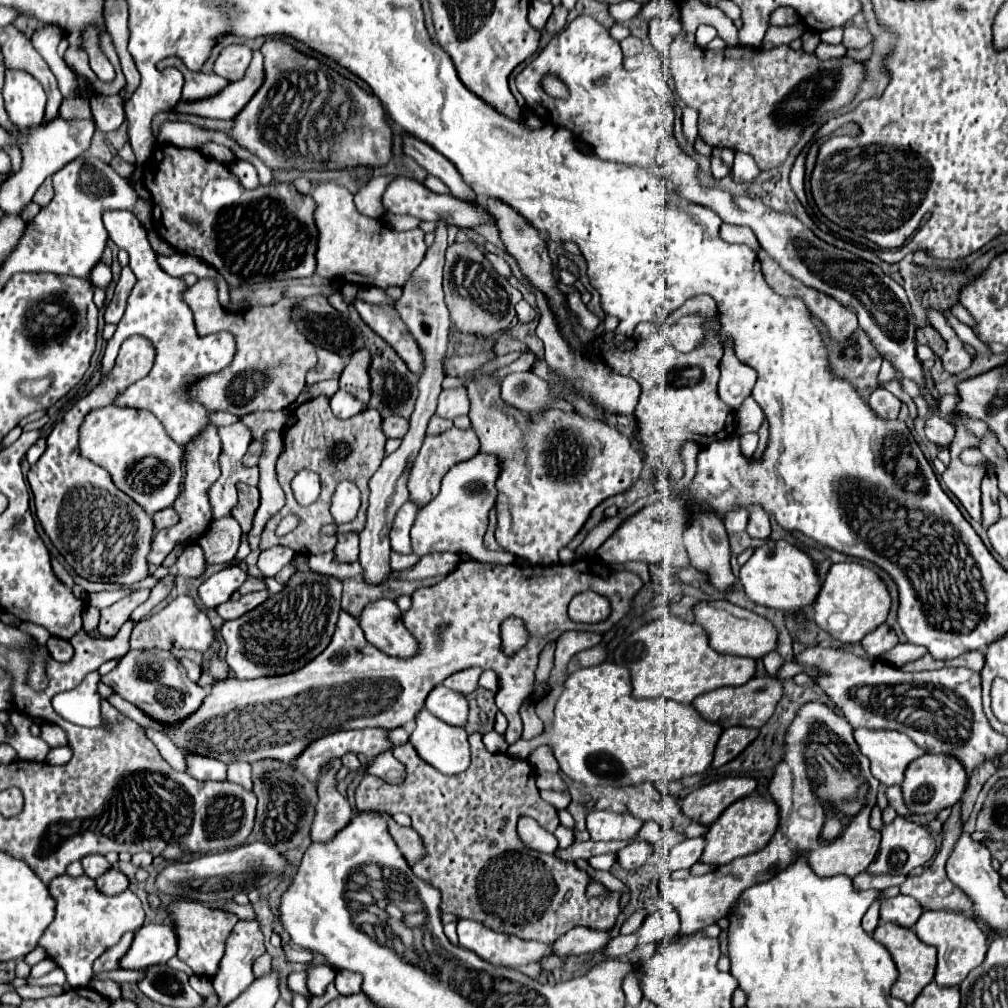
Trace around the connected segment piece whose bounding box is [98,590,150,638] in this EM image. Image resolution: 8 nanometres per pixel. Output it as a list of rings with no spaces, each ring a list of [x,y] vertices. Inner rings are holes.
[[[138,590],[132,592],[130,596],[124,596],[122,600],[118,600],[116,604],[102,608],[100,610],[100,624],[98,624],[98,632],[102,638],[112,638],[116,636],[116,632],[120,630],[120,626],[128,620],[130,612],[134,608],[138,608],[142,602],[148,600],[148,590]]]

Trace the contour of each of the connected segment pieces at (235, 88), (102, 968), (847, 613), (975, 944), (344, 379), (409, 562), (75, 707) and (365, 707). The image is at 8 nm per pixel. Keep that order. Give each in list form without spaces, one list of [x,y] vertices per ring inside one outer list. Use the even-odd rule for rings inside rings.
[[[256,50],[250,70],[246,72],[246,76],[242,80],[230,82],[218,94],[202,98],[202,100],[194,100],[194,102],[178,100],[178,104],[172,108],[172,112],[234,120],[240,114],[242,106],[246,106],[250,102],[250,98],[258,92],[258,88],[262,84],[264,84],[264,56]]]
[[[126,932],[116,946],[112,946],[106,954],[102,954],[102,956],[94,962],[94,974],[120,968],[120,966],[118,966],[118,958],[122,958],[122,954],[126,954],[126,950],[130,948],[132,938],[134,938],[134,934],[132,934],[132,932]]]
[[[838,562],[832,564],[812,610],[814,622],[832,638],[838,638],[840,642],[860,642],[862,636],[886,622],[890,606],[890,592],[874,570],[858,562]]]
[[[926,910],[922,918],[916,922],[914,930],[924,944],[930,944],[938,950],[938,968],[934,976],[938,986],[958,986],[968,976],[970,970],[982,964],[988,950],[988,938],[984,930],[972,918],[960,912]]]
[[[358,350],[358,354],[352,354],[350,362],[346,364],[346,370],[340,376],[340,388],[354,394],[364,404],[370,402],[372,390],[370,390],[370,364],[372,354],[368,350]]]
[[[391,550],[390,566],[394,571],[403,571],[412,568],[419,559],[415,554],[402,555]]]
[[[90,672],[80,686],[76,686],[74,690],[56,694],[52,700],[52,706],[58,714],[62,714],[62,718],[86,726],[86,728],[100,728],[106,726],[104,718],[100,716],[100,694],[98,694],[98,684],[100,674],[98,672]]]
[[[584,558],[570,566],[556,564],[534,568],[466,560],[460,562],[440,584],[420,588],[412,596],[412,608],[404,612],[402,618],[406,628],[418,638],[420,654],[410,660],[390,658],[380,650],[370,648],[358,620],[342,612],[330,646],[308,662],[308,666],[282,676],[260,676],[256,680],[230,676],[216,682],[198,712],[178,726],[162,726],[160,722],[146,718],[134,704],[114,694],[108,702],[136,724],[164,732],[182,750],[214,754],[226,764],[232,760],[256,762],[262,758],[290,762],[314,740],[340,730],[404,727],[410,735],[415,728],[416,714],[424,708],[424,700],[432,688],[462,668],[480,666],[494,670],[500,678],[496,706],[508,720],[504,738],[510,746],[520,740],[522,734],[522,718],[518,710],[534,690],[534,672],[542,648],[568,630],[608,632],[630,612],[632,600],[640,588],[642,580],[636,574],[616,572],[594,558]],[[586,590],[608,596],[612,604],[608,620],[600,624],[576,624],[568,618],[570,600]],[[510,616],[522,618],[532,634],[530,642],[514,658],[504,656],[500,650],[500,624]]]

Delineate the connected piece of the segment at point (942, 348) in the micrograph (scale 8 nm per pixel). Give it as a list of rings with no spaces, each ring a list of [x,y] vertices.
[[[924,326],[924,328],[920,328],[920,330],[916,332],[916,342],[918,342],[918,344],[926,344],[926,346],[930,346],[932,352],[934,352],[938,358],[946,352],[946,342],[944,342],[944,338],[942,338],[932,326]]]

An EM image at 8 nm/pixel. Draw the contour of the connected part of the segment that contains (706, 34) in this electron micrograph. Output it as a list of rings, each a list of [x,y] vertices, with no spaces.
[[[700,24],[700,28],[698,28],[698,38],[700,38],[700,40],[698,40],[698,46],[700,46],[700,48],[706,48],[708,42],[716,38],[716,28],[706,26],[706,24]]]

